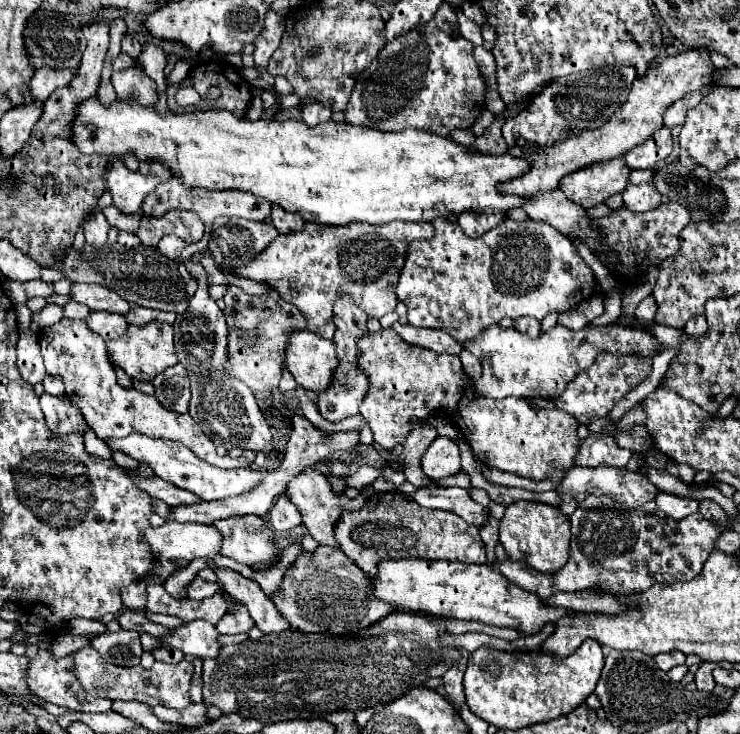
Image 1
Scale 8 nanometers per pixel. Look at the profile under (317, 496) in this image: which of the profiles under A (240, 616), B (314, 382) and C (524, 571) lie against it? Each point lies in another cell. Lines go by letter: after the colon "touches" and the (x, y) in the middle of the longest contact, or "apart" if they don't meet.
A: apart
B: apart
C: apart

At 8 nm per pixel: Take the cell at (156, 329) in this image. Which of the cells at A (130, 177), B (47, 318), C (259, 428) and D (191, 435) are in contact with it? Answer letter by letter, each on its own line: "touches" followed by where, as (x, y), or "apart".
A: apart
B: apart
C: touches (174, 344)
D: touches (107, 355)

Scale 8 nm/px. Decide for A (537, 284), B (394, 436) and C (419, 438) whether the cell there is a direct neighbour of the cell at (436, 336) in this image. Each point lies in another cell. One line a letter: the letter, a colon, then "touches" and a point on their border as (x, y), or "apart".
A: touches (438, 329)
B: touches (421, 346)
C: apart

